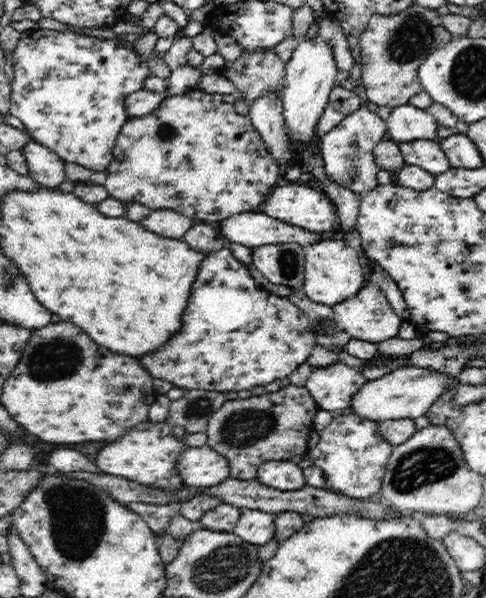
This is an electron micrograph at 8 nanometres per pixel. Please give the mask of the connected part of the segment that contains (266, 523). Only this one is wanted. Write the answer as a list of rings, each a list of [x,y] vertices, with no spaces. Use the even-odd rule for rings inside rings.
[[[244,508],[234,532],[245,542],[262,547],[274,537],[275,516],[276,514]]]

